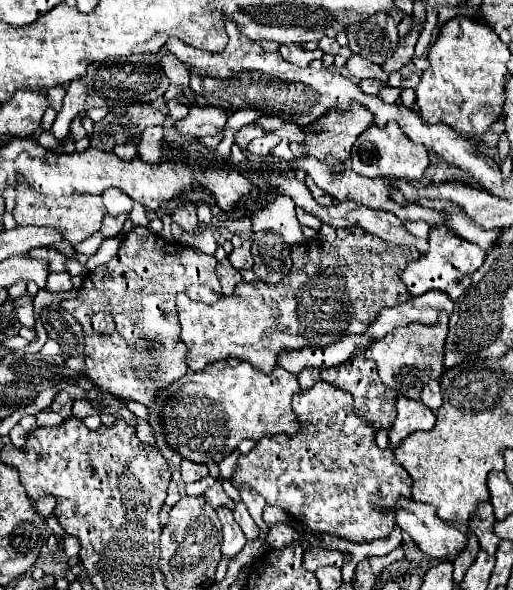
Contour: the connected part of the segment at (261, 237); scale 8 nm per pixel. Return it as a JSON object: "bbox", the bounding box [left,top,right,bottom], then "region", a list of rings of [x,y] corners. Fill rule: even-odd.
{"bbox":[252,230,290,284],"region":[[[262,230],[252,236],[252,258],[252,272],[268,284],[278,284],[290,270],[290,246],[272,230]]]}

